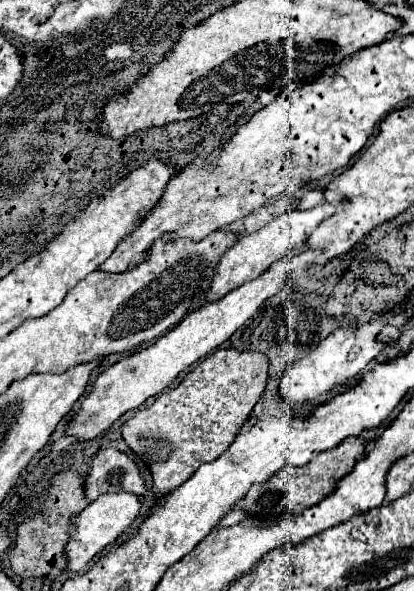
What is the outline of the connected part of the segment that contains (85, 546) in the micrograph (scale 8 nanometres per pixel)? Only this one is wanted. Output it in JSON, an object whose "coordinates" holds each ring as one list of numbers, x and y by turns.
{"coordinates":[[112,493,112,495,100,495,96,501,92,501,84,511,80,511,76,517,72,517,74,531,70,533,70,543,64,547,66,555,66,567,70,571,84,571,84,567,110,543,116,541,116,537,130,529,132,521,136,519,140,511,140,497,136,495,124,495,124,493]]}

